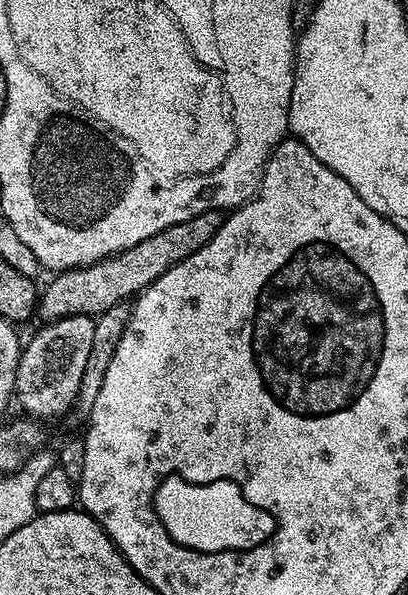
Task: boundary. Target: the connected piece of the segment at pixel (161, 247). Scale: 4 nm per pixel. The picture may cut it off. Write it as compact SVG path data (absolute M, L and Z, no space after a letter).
M210 209L201 215L165 227L157 235L134 244L121 253L80 269L65 269L54 274L47 286L42 286L37 301L37 313L44 322L56 321L69 315L85 313L98 315L107 309L136 296L156 281L165 271L177 262L183 261L200 250L222 227L225 215L222 210Z

